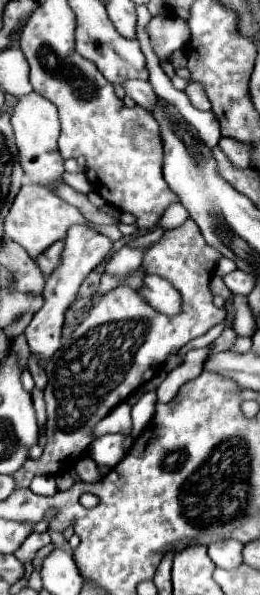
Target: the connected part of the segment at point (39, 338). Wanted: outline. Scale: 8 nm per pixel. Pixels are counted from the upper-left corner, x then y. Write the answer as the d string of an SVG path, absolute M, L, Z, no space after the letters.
M75 225L67 231L61 261L59 261L57 269L47 277L47 283L43 289L45 305L33 315L33 321L25 329L25 337L27 337L27 343L31 347L31 353L41 355L41 361L47 361L49 357L53 357L53 353L61 347L61 329L63 329L65 311L75 301L77 289L85 281L85 277L109 255L111 247L113 247L113 241L109 237L97 233L89 225Z

